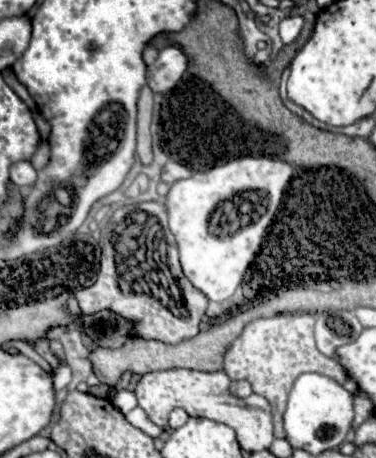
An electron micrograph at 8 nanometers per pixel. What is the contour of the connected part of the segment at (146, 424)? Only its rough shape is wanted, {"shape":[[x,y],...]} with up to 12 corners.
{"shape":[[133,408],[125,416],[133,426],[157,438],[161,428],[153,426],[141,408]]}

